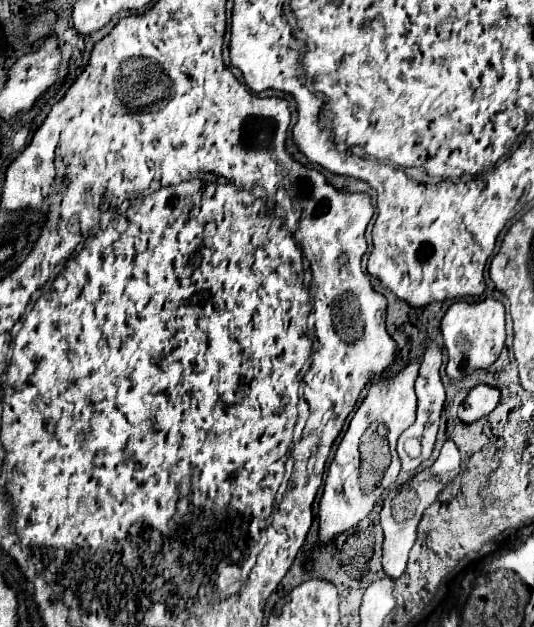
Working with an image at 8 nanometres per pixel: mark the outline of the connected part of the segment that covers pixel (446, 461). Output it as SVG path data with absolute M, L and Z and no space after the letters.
M448 440L442 446L442 452L438 456L438 460L430 468L424 468L412 480L394 486L388 492L388 496L384 498L384 508L380 512L380 522L382 522L382 528L384 528L382 566L384 566L384 572L392 580L400 578L404 574L404 570L406 570L408 552L410 552L410 548L412 548L412 544L416 540L416 528L418 528L418 522L420 522L424 510L438 498L438 494L446 488L446 484L450 484L458 476L458 472L460 472L460 454L458 454L456 444L452 440Z

